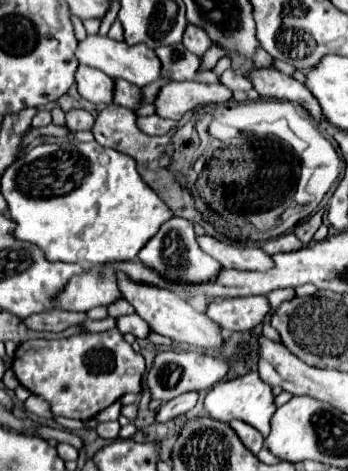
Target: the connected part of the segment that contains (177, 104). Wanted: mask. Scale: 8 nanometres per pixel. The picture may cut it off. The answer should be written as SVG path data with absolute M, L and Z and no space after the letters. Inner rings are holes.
M170 82L166 84L156 98L156 114L162 118L180 120L188 110L206 104L222 104L232 98L232 90L222 82L204 84L204 82Z

